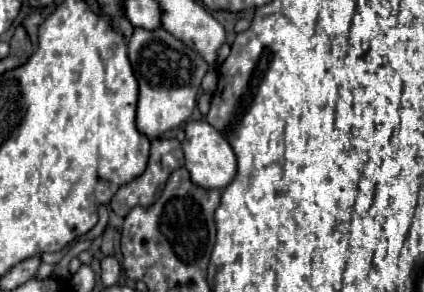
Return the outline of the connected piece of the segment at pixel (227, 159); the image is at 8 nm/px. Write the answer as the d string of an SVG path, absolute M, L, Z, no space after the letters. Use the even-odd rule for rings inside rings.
M190 120L186 124L186 140L182 142L186 168L194 184L202 188L226 188L236 174L236 154L228 140L206 120Z

